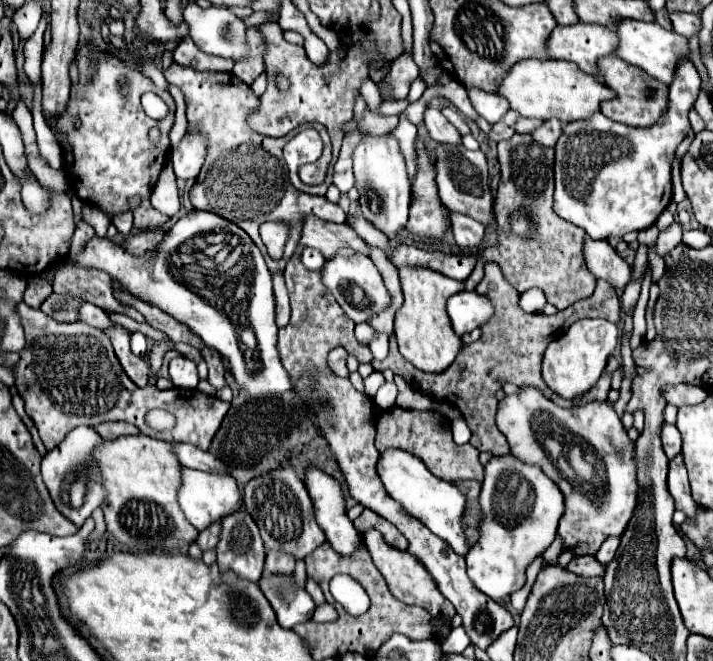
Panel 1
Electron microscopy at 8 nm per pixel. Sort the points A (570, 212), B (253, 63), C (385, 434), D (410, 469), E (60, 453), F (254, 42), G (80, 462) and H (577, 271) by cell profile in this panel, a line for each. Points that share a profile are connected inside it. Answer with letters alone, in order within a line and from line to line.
A
B F
C
D
E G
H

